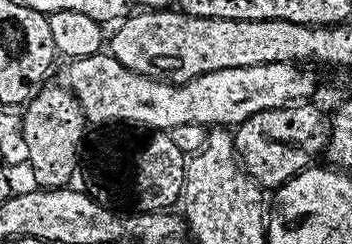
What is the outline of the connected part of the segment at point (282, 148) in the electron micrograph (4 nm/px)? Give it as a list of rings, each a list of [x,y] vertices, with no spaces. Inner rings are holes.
[[[298,102],[292,106],[283,108],[268,108],[259,114],[251,114],[241,124],[236,125],[233,132],[233,148],[237,152],[237,159],[241,167],[252,180],[257,181],[265,190],[276,190],[282,184],[287,183],[292,176],[298,176],[301,171],[310,167],[317,155],[326,151],[329,142],[329,129],[331,120],[324,116],[313,102]]]

